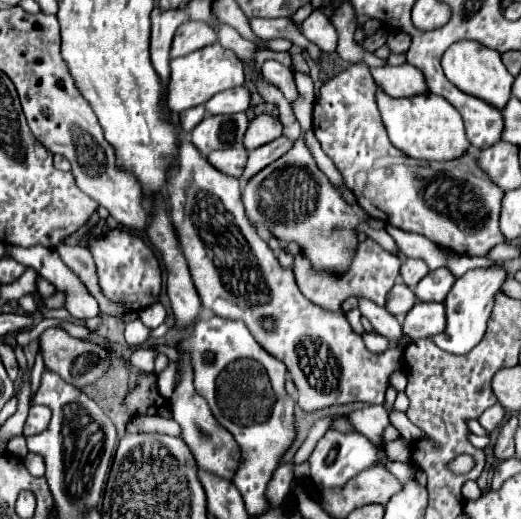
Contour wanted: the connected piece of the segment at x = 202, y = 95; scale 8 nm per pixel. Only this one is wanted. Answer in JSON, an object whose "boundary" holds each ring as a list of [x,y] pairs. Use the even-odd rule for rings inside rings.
{"boundary":[[[210,44],[202,50],[196,50],[188,56],[182,58],[174,58],[170,62],[170,80],[168,80],[168,108],[172,112],[182,112],[194,106],[200,106],[204,102],[208,102],[214,94],[228,90],[228,88],[236,88],[244,84],[244,68],[240,58],[228,50],[222,48],[220,44]]]}

